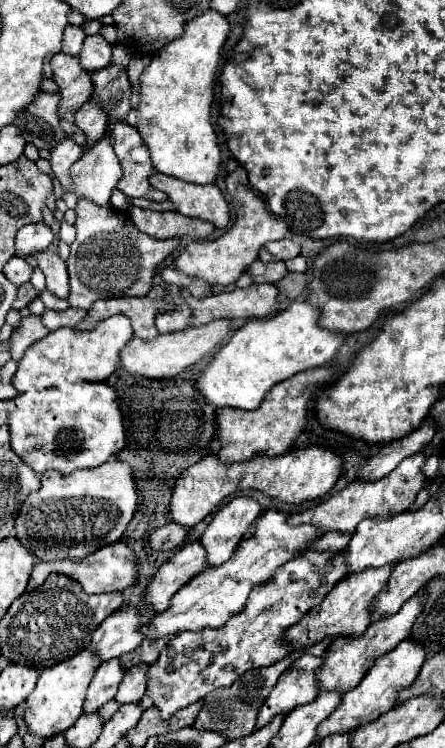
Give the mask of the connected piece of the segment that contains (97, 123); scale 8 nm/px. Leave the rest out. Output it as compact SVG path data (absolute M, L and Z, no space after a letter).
M91 100L75 112L75 124L83 130L83 134L87 134L85 146L93 146L93 142L103 138L107 132L107 116L103 108Z

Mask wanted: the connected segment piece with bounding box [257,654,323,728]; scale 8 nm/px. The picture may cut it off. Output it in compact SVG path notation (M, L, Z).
M303 654L299 656L279 678L267 700L263 702L257 718L257 728L269 724L277 714L287 716L293 708L313 702L319 694L315 670L321 666L321 658Z

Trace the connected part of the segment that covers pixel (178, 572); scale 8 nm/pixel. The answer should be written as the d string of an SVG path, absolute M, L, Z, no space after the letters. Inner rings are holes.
M199 542L185 544L169 562L165 562L147 584L147 608L153 612L165 612L173 594L187 584L193 576L201 574L207 566L207 554Z

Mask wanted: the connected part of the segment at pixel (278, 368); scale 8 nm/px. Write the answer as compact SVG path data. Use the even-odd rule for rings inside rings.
M293 302L287 310L263 318L249 320L241 326L231 340L213 356L197 378L197 390L207 404L217 408L243 408L255 410L263 396L279 382L309 370L327 366L345 342L345 334L323 330L317 324L319 310L309 302Z

